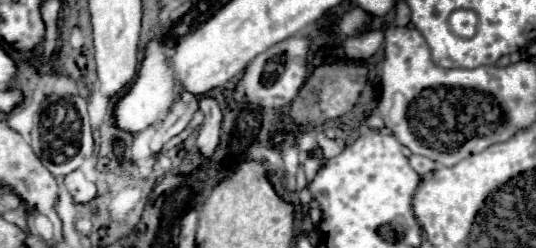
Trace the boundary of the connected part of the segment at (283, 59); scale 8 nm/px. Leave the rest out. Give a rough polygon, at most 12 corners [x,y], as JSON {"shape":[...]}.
{"shape":[[290,36],[248,64],[236,102],[290,104],[308,78],[310,38]]}

